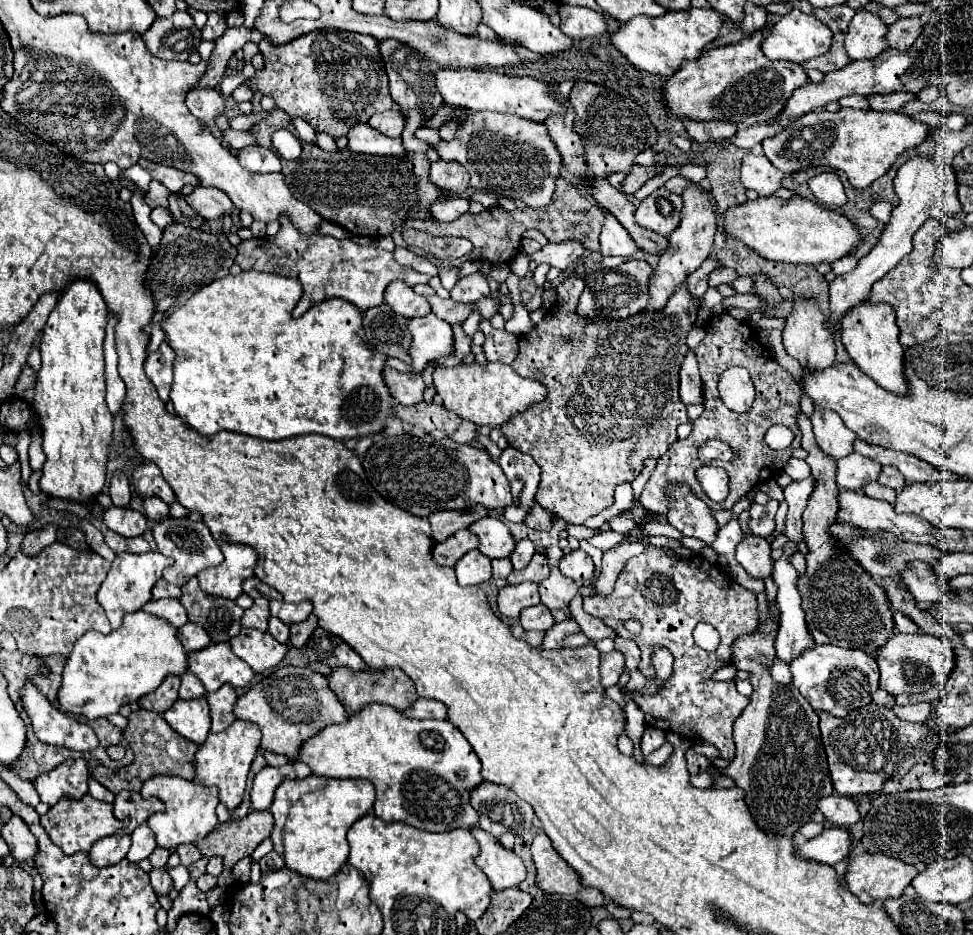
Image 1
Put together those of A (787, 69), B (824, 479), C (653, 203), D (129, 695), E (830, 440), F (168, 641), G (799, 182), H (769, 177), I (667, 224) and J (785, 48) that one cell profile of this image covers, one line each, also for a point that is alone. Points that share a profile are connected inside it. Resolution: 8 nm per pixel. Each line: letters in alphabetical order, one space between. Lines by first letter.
A
B
C I
D F
E
G
H
J

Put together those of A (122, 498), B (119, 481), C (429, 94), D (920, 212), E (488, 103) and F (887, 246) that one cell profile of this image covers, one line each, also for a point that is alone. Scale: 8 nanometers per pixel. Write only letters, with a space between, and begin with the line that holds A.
A B
C
D F
E

